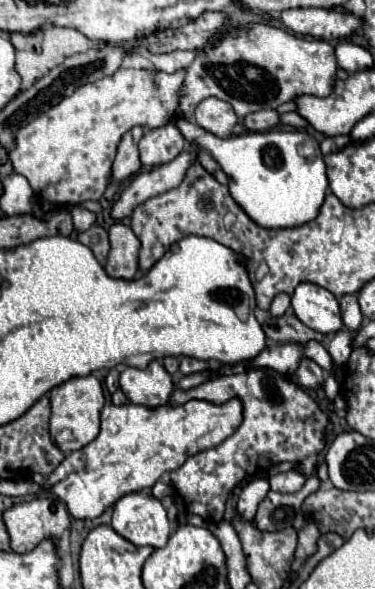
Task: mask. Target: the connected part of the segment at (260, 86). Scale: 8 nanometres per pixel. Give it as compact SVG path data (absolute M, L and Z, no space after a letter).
M249 23L221 31L209 45L199 49L195 61L187 67L179 109L189 119L203 99L217 97L231 103L237 117L243 119L247 113L275 109L303 93L327 97L333 89L335 71L335 49L327 41L295 37L265 23Z

